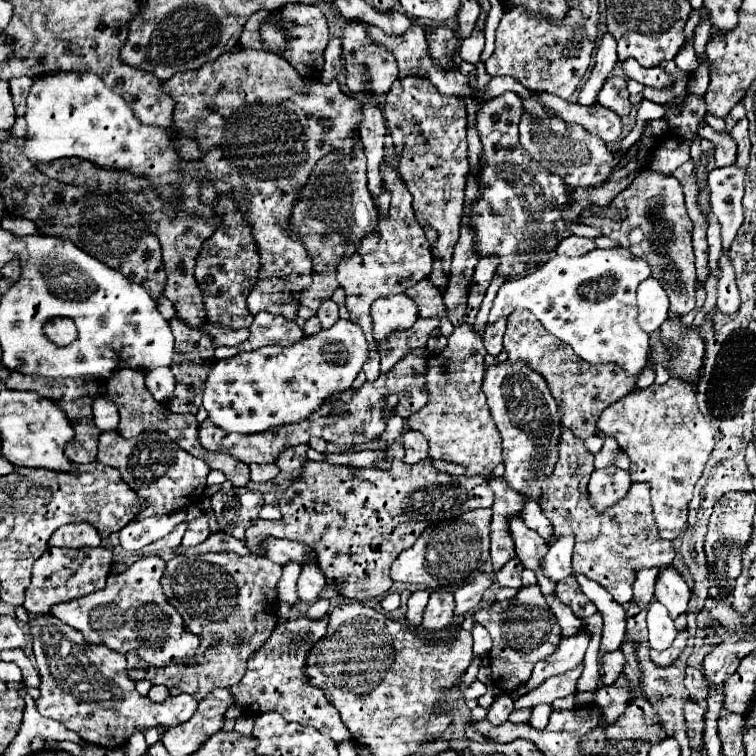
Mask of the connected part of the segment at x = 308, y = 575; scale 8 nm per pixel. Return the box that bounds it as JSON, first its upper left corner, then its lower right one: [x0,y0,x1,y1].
[297,562,325,602]

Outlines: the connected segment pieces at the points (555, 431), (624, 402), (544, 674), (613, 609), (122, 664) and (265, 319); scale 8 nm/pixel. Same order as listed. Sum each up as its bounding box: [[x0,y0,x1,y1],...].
[[483,362,561,504],[597,376,713,540],[509,632,591,702],[573,572,625,654],[29,614,197,748],[215,314,303,358]]

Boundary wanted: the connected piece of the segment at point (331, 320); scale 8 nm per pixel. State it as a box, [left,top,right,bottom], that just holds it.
[317,300,339,328]

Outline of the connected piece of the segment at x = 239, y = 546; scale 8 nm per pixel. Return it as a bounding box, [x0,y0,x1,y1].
[173,532,249,556]

